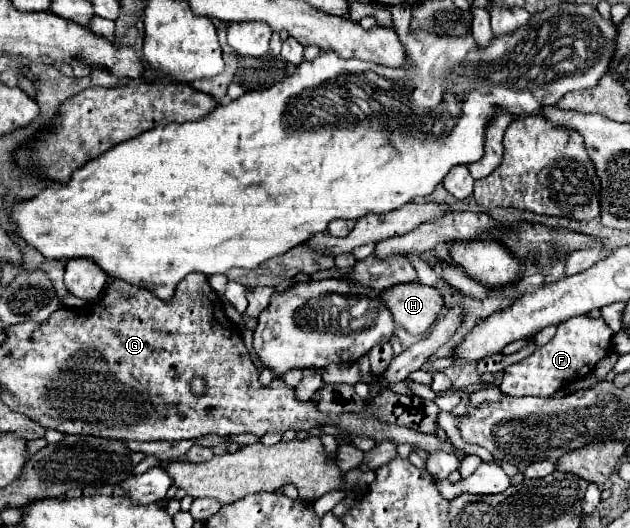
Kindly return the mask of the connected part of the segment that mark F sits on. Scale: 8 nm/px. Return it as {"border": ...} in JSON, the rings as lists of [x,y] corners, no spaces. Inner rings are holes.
{"border":[[[579,315],[575,319],[567,319],[559,323],[555,337],[547,345],[541,345],[531,357],[513,363],[503,371],[503,381],[499,389],[505,395],[513,395],[513,397],[523,397],[523,395],[551,397],[569,381],[589,375],[597,365],[597,361],[609,353],[611,337],[613,331],[611,327],[607,327],[607,323],[603,323],[601,317],[593,319],[589,315]]]}

